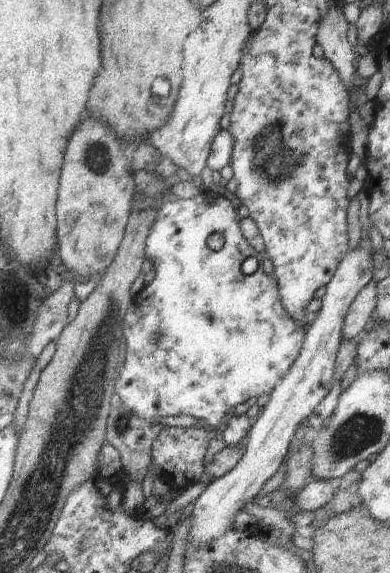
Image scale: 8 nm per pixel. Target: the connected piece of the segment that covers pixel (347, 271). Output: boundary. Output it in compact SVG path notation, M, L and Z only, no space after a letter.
M359 244L356 249L349 249L344 259L338 263L334 277L326 285L326 294L320 300L318 319L309 324L296 361L286 377L269 393L270 399L261 408L254 424L251 424L244 445L244 457L229 472L208 484L195 500L190 514L186 551L202 547L212 539L220 539L231 528L236 513L260 493L262 485L282 465L298 427L307 423L320 401L330 393L344 317L358 293L374 279L373 252L373 249L363 249Z

